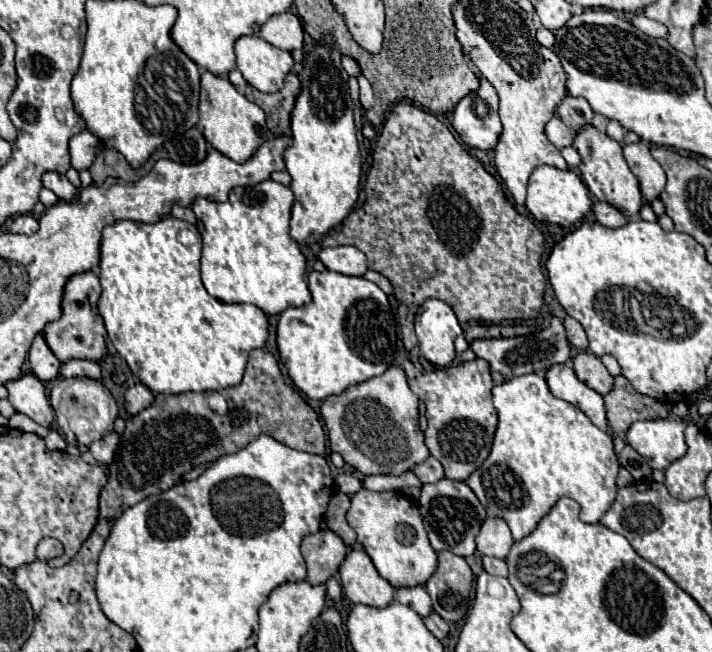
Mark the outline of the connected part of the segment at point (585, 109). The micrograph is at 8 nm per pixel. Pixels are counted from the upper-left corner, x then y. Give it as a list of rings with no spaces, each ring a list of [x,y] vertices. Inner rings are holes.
[[[566,95],[556,111],[558,111],[558,117],[574,131],[578,131],[584,123],[592,123],[592,117],[594,117],[594,111],[590,109],[588,101],[572,95]]]

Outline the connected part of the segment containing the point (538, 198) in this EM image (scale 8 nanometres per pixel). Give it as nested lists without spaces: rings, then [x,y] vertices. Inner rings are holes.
[[[540,165],[530,175],[526,207],[542,223],[570,227],[590,211],[592,201],[590,201],[586,185],[582,183],[582,179],[574,171],[568,171],[568,169],[562,171],[562,169],[556,169],[556,167]]]

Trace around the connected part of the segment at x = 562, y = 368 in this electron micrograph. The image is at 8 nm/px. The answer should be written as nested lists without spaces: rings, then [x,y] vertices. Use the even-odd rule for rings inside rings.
[[[552,365],[546,373],[546,381],[550,391],[576,405],[582,413],[588,415],[588,419],[600,427],[602,431],[610,431],[608,427],[608,419],[606,419],[606,407],[604,407],[604,397],[600,393],[596,393],[594,389],[590,389],[588,385],[584,385],[572,367],[568,365]]]

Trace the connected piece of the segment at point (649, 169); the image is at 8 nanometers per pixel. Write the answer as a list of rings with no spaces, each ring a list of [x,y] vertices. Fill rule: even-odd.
[[[642,141],[632,143],[632,145],[624,145],[624,157],[626,157],[630,171],[636,175],[636,179],[640,183],[644,203],[650,205],[664,191],[664,185],[666,185],[664,169],[652,157],[650,147]]]

